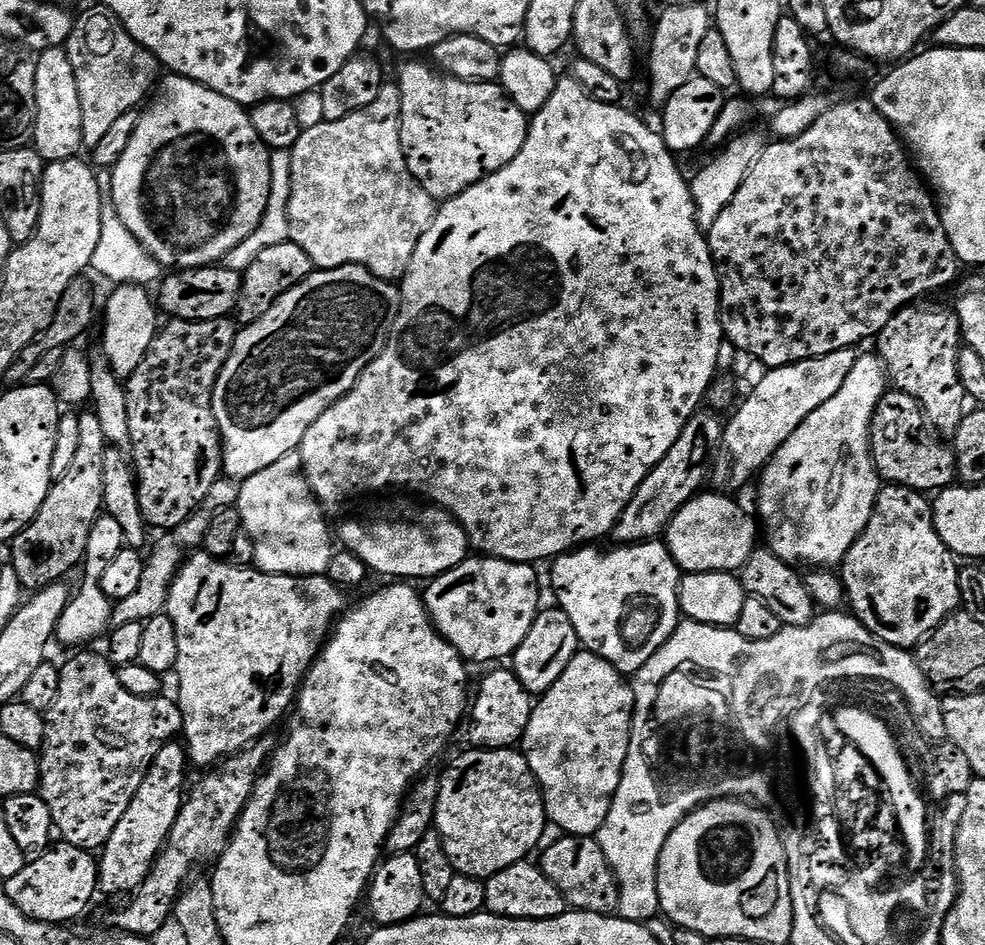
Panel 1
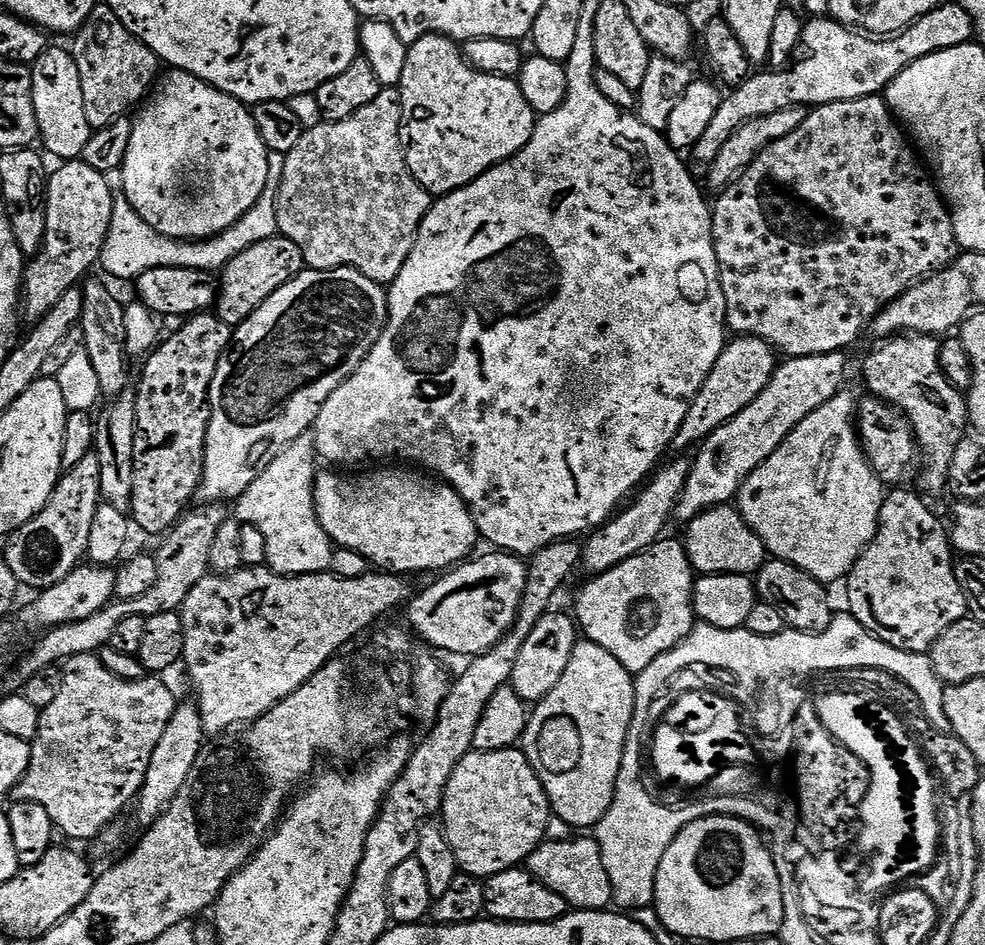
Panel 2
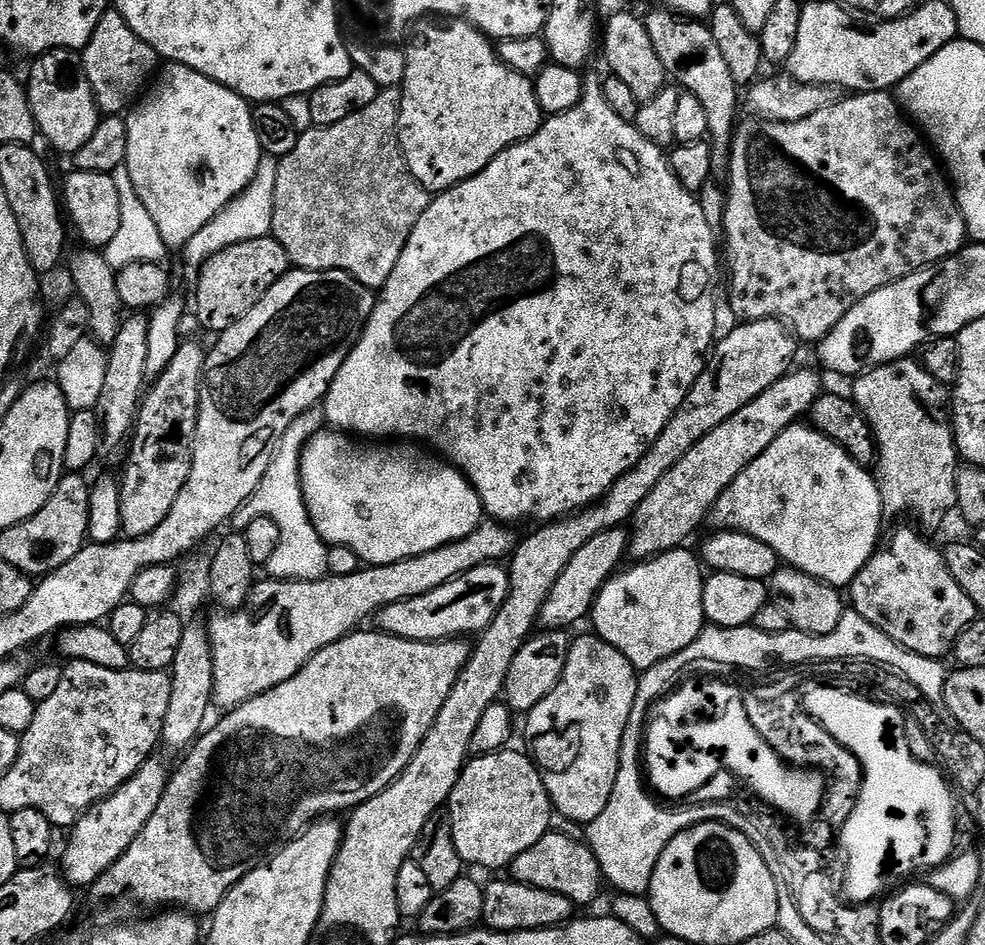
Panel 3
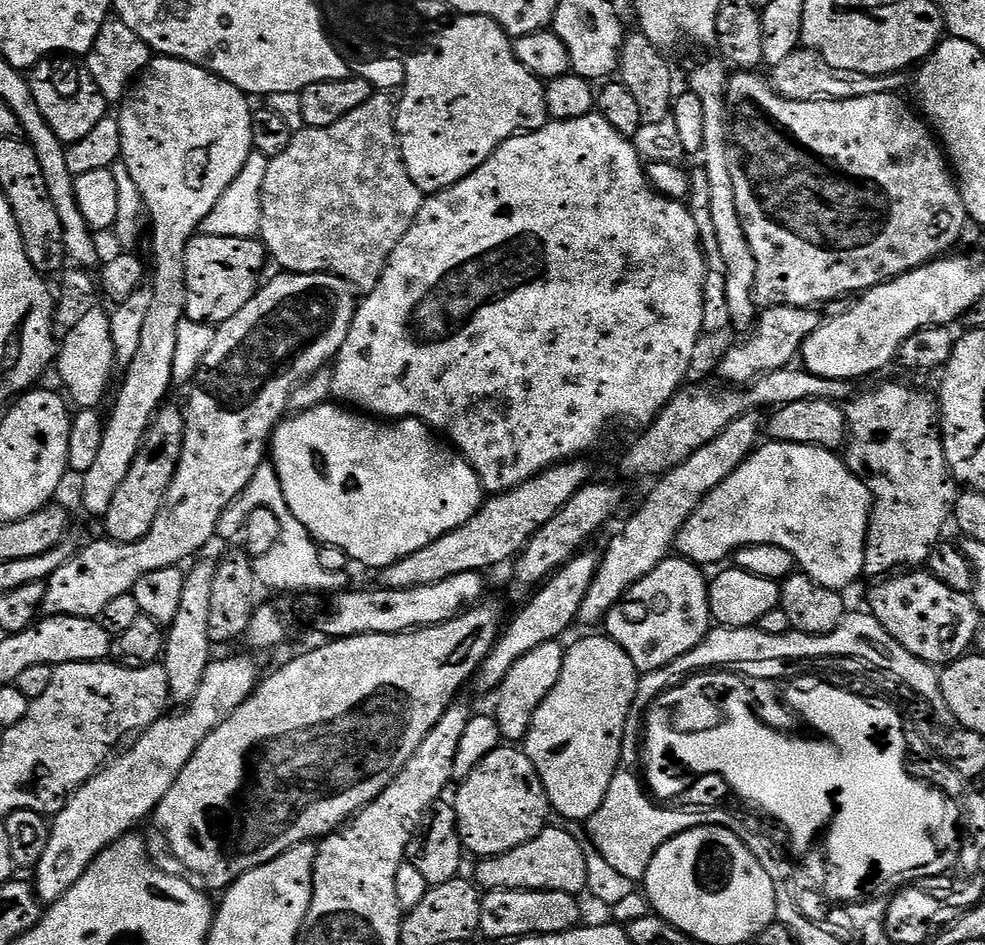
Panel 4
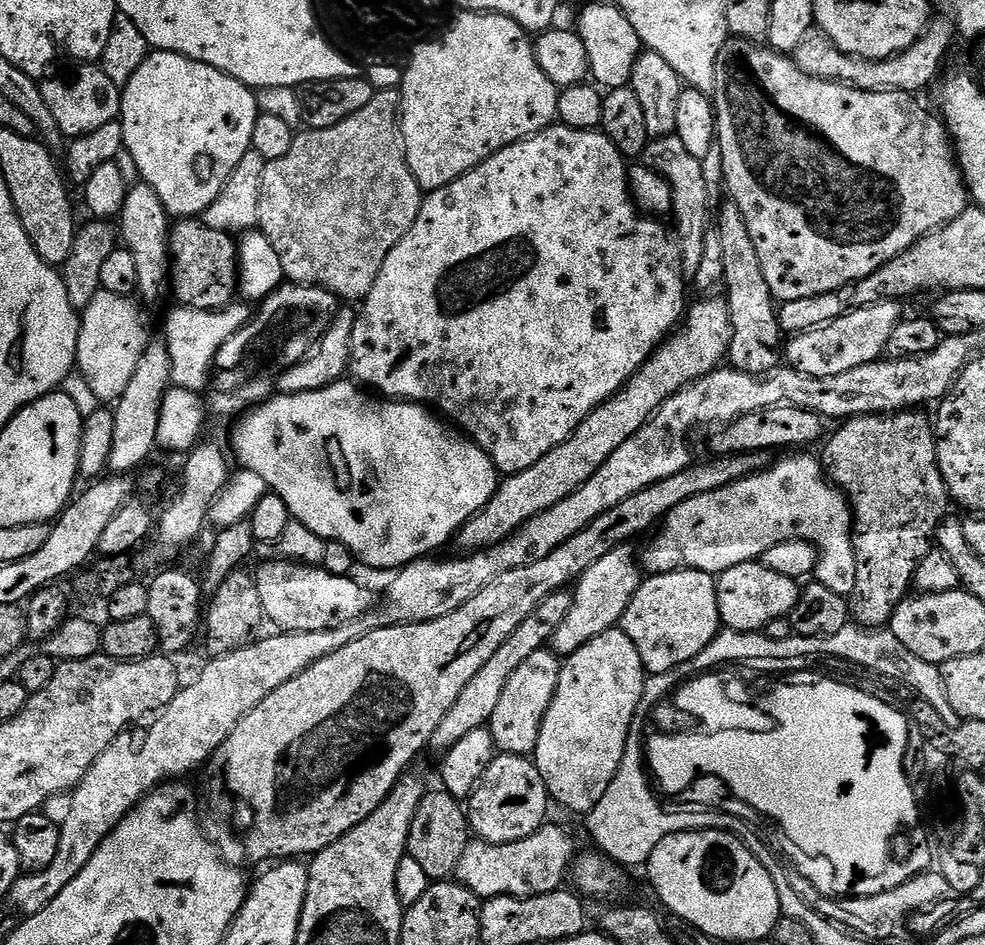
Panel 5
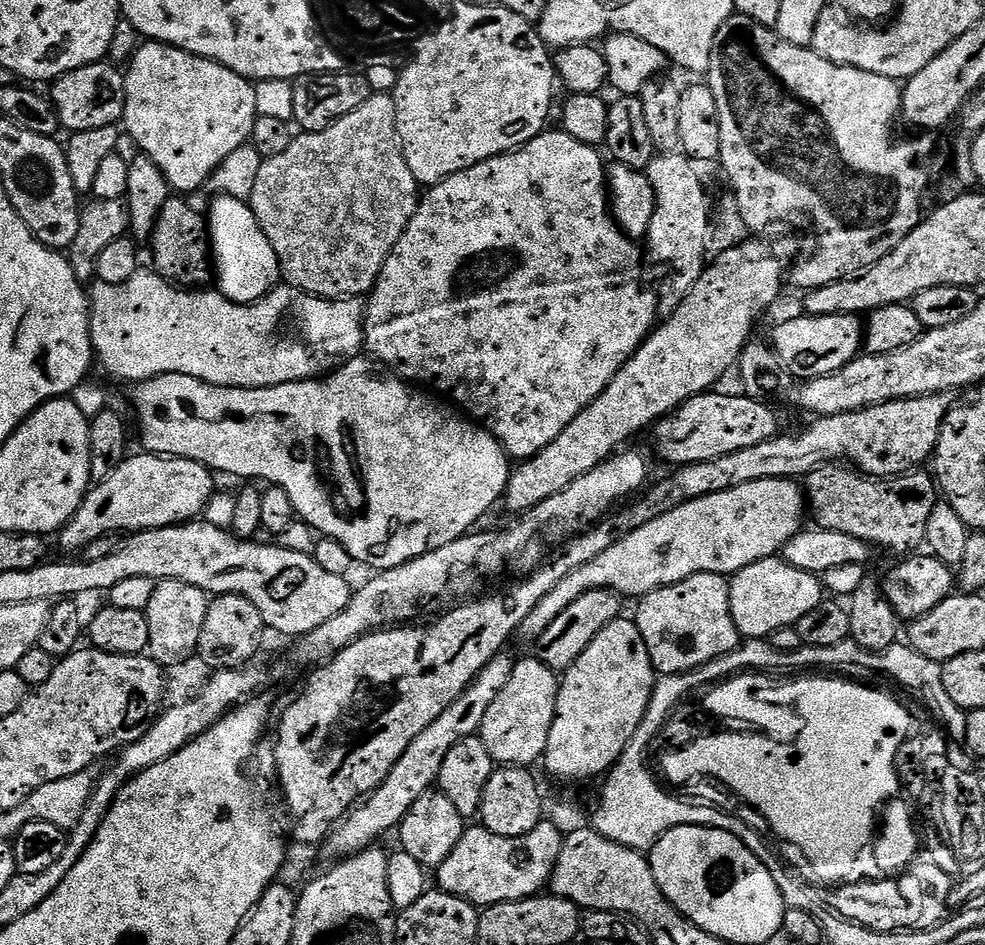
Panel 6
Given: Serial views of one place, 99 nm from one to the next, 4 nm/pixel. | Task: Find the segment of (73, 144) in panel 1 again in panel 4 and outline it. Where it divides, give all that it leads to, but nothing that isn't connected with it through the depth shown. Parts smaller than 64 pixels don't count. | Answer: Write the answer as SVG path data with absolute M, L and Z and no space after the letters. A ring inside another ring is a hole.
M45 58L36 63L28 76L28 85L34 94L34 102L38 102L38 110L42 110L42 118L50 122L50 130L58 134L65 146L78 142L93 126L98 126L104 116L109 115L110 102L98 90L98 82L90 74L83 63L72 58L64 58L55 68L51 59Z

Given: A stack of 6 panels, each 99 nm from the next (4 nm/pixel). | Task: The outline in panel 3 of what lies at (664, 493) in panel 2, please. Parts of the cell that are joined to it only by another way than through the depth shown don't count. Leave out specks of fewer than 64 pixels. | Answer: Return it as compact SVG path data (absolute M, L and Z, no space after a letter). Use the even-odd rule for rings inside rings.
M623 527L602 530L602 534L590 538L590 542L570 558L566 570L558 574L558 582L554 582L554 590L550 590L550 598L546 598L542 606L539 627L544 630L572 630L579 620L587 621L597 594L604 588L604 583L616 575L629 552L630 536Z

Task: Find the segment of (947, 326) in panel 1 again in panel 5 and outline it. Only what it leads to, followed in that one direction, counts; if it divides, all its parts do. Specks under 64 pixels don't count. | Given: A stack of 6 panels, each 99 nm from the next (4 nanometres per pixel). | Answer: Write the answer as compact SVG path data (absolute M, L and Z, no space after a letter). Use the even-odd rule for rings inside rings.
M905 410L879 416L853 416L851 420L843 421L837 427L840 429L823 441L821 452L818 452L825 477L848 497L852 506L852 545L856 559L872 571L874 579L881 579L880 588L865 590L860 604L852 602L848 605L849 617L861 628L884 630L891 625L894 610L913 587L922 558L933 551L936 531L950 508L948 487L936 461L934 424L922 413L920 410Z

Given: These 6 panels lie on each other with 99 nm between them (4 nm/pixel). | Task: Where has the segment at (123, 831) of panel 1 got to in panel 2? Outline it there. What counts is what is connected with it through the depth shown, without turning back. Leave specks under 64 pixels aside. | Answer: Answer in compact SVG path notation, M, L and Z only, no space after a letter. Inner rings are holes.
M195 702L177 703L176 712L166 722L166 730L154 754L150 754L150 766L146 766L146 778L140 787L140 794L134 801L136 820L140 826L147 826L155 822L170 806L170 802L178 796L178 790L190 778L190 770L194 770L194 762L206 743L206 733L200 707Z

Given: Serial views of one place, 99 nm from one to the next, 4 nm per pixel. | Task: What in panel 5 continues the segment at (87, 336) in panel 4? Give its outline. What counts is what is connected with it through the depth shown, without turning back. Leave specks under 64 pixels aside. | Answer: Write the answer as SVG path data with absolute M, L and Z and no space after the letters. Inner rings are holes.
M100 291L82 310L76 368L78 376L88 383L88 388L100 402L115 402L120 399L144 351L148 349L150 335L148 324L140 313L141 305L128 296Z

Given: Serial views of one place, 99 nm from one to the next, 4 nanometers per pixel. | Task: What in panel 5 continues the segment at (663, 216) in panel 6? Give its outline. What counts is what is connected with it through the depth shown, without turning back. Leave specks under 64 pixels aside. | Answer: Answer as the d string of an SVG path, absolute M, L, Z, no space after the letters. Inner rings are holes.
M675 134L657 136L649 139L642 157L642 163L670 182L672 191L671 227L680 250L680 262L684 266L685 277L692 278L701 265L702 250L705 247L706 234L710 231L708 224L708 176L704 173L705 165L694 154L686 150L682 138Z

